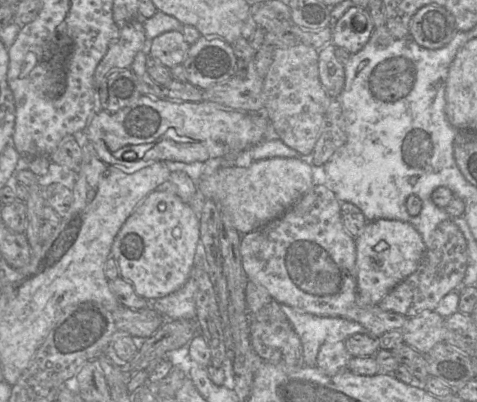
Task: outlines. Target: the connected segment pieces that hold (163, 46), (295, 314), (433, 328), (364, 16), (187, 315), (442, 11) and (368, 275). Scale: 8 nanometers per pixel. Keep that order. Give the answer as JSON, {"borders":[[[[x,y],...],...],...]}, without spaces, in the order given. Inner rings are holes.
{"borders":[[[[181,30],[164,32],[153,38],[147,46],[147,55],[157,59],[167,68],[183,63],[190,44]]],[[[280,304],[280,308],[300,338],[305,366],[316,366],[319,349],[324,343],[336,343],[354,334],[368,333],[360,323],[345,318],[317,316],[288,304]]],[[[433,311],[408,317],[400,329],[403,342],[421,354],[445,340],[445,318]]],[[[351,6],[332,27],[332,43],[351,54],[360,51],[374,30],[370,12],[366,8]]],[[[192,271],[180,289],[149,302],[151,308],[163,314],[166,319],[194,319],[196,318],[196,291],[197,282]]],[[[429,4],[421,7],[411,18],[409,36],[420,46],[439,49],[455,34],[454,17],[442,6]]],[[[378,219],[367,222],[355,238],[357,293],[367,305],[378,305],[396,285],[418,267],[425,251],[421,235],[413,225],[400,220]]]]}

